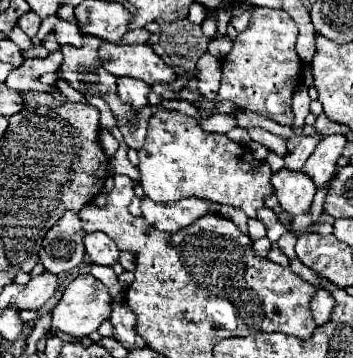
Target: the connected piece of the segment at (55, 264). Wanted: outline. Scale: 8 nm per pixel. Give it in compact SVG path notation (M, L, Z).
M66 211L60 221L46 233L40 249L40 263L50 273L68 273L84 259L84 229L76 213Z

